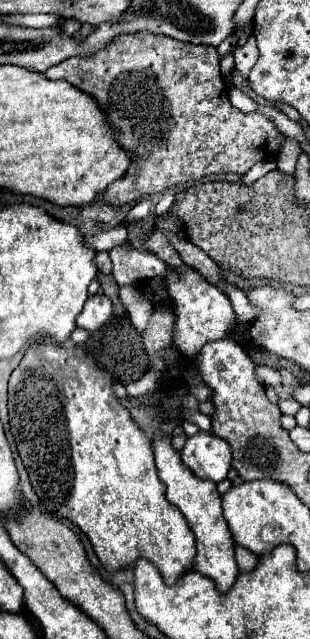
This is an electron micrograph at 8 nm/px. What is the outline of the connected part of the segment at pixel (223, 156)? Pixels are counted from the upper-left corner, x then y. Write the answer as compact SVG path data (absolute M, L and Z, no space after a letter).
M135 32L117 36L107 48L91 56L75 56L51 66L45 72L49 80L65 80L77 90L91 94L105 114L105 120L117 132L117 142L131 156L127 174L109 184L95 198L107 206L125 206L145 194L159 194L167 188L201 180L209 174L245 174L255 162L277 160L283 134L271 118L261 112L243 114L227 96L227 86L219 70L219 54L215 46L195 46L173 40L163 34Z

